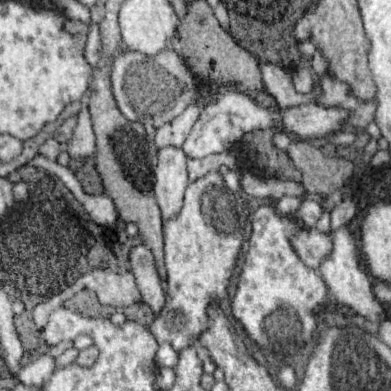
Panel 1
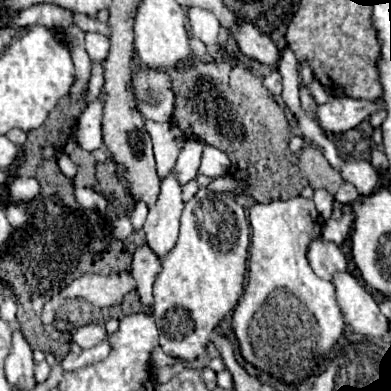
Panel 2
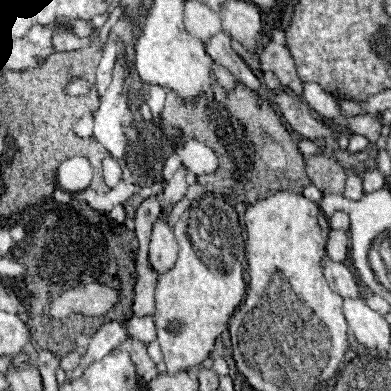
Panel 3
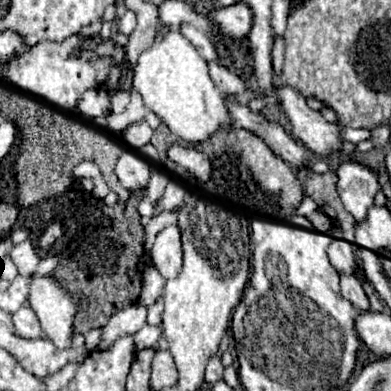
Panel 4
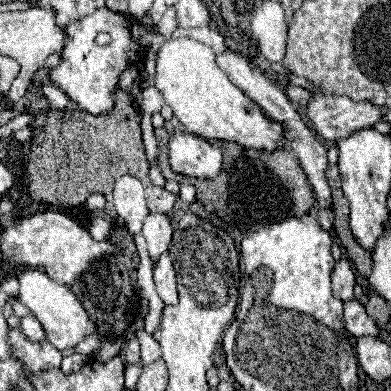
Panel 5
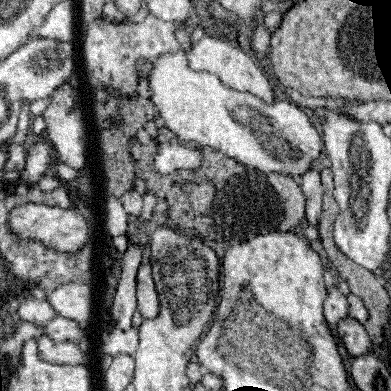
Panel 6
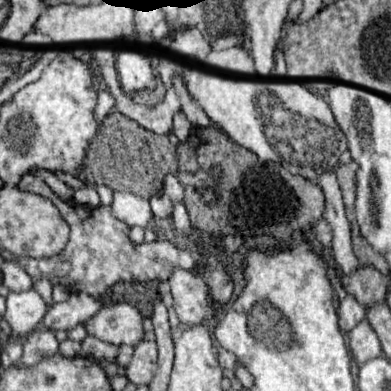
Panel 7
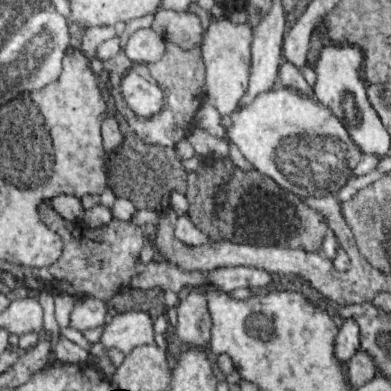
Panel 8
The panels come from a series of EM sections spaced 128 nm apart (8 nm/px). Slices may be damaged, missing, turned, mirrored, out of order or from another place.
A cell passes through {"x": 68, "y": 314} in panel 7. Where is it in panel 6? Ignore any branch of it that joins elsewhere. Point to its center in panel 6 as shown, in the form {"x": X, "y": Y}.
{"x": 61, "y": 330}

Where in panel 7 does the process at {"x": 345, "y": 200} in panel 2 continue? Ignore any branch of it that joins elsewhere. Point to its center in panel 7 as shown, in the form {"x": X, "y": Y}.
{"x": 370, "y": 125}

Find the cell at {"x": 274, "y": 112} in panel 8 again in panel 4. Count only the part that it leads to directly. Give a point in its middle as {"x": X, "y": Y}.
{"x": 173, "y": 79}

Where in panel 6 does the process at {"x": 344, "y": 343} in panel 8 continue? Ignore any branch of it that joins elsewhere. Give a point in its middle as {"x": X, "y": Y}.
{"x": 335, "y": 305}

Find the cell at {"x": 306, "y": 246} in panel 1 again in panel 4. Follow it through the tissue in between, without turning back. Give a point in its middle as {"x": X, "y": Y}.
{"x": 351, "y": 286}

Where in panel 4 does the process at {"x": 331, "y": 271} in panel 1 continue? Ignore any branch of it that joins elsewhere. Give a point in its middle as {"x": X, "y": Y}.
{"x": 379, "y": 330}

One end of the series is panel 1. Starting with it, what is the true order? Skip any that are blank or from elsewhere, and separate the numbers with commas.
1, 2, 3, 4, 5, 6, 7, 8

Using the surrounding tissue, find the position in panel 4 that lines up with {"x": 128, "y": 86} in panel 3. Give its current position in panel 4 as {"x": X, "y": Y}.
{"x": 120, "y": 102}

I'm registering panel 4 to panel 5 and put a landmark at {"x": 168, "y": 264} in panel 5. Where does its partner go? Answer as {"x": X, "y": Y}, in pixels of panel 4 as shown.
{"x": 176, "y": 247}

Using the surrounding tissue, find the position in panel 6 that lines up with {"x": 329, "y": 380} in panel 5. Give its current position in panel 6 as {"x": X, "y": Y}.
{"x": 318, "y": 380}

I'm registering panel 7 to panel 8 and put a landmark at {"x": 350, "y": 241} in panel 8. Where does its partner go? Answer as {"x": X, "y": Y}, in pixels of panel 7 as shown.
{"x": 352, "y": 227}

